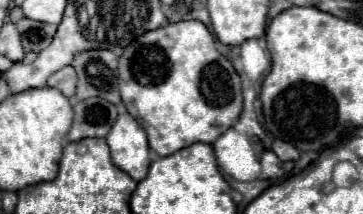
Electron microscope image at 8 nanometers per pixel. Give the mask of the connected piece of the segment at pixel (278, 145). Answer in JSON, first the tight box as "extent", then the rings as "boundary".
{"extent":[272,140,300,160],"boundary":[[[274,140],[272,150],[274,150],[282,160],[298,160],[298,158],[300,158],[300,152],[298,152],[292,144],[288,144],[288,142],[284,142],[284,140]]]}

